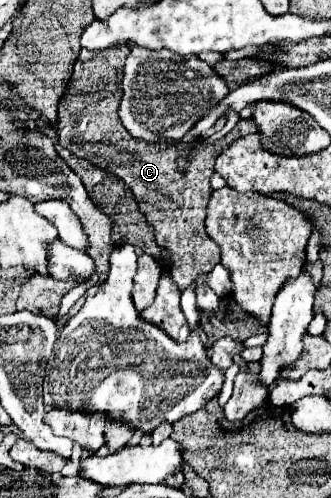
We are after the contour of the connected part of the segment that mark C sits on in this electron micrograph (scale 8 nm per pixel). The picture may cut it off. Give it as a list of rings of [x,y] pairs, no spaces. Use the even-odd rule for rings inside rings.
[[[110,46],[110,50],[80,50],[74,64],[68,88],[58,104],[58,140],[78,158],[94,162],[94,166],[116,174],[132,190],[138,208],[154,226],[156,244],[164,248],[162,270],[172,276],[182,292],[198,274],[210,272],[220,262],[220,250],[204,230],[206,204],[212,194],[210,178],[214,174],[214,160],[218,154],[238,138],[255,133],[257,128],[250,118],[238,120],[234,130],[216,144],[204,144],[202,140],[184,144],[166,140],[160,144],[148,144],[132,138],[118,118],[118,102],[122,98],[122,74],[124,62],[130,54],[130,46]],[[184,152],[196,152],[192,168],[186,174],[174,170],[178,156]]]

